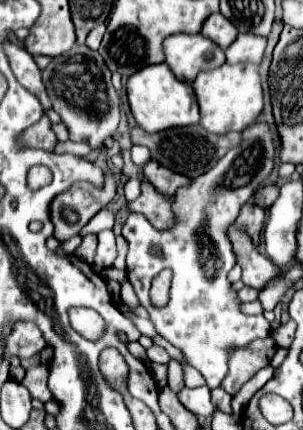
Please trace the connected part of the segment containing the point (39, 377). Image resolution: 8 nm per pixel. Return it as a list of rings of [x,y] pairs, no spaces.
[[[35,365],[35,367],[27,369],[21,383],[29,389],[33,399],[39,399],[45,403],[51,399],[51,391],[47,387],[47,377],[49,377],[49,369],[45,365]]]

